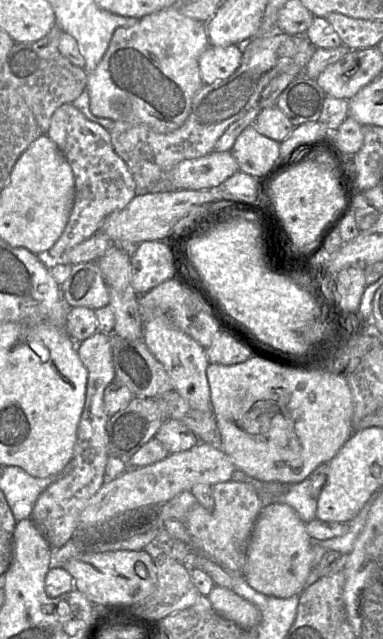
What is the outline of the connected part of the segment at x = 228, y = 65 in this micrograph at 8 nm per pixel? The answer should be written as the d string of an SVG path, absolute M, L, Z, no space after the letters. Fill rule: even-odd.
M209 45L199 57L202 81L211 85L230 77L241 65L243 47L237 45Z

